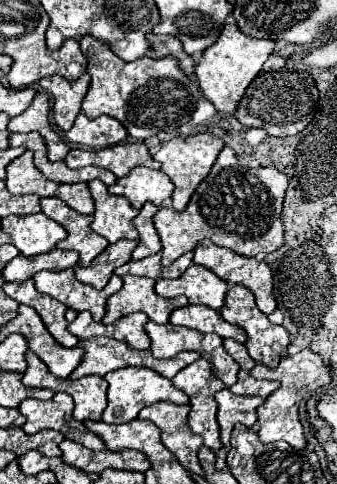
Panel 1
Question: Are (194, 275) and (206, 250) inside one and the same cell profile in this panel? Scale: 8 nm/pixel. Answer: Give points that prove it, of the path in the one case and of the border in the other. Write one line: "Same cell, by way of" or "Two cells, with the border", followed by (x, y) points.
Two cells, with the border (193, 264), (212, 270), (221, 280), (225, 280), (230, 287)

